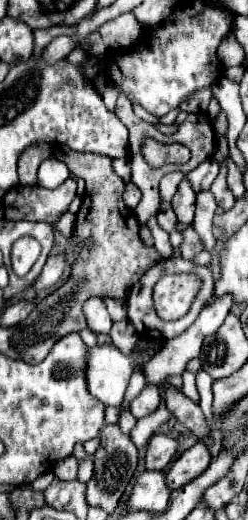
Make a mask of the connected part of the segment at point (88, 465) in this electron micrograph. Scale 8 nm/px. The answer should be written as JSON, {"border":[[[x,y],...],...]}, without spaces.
{"border":[[[87,455],[87,457],[83,457],[83,459],[79,461],[77,479],[79,479],[81,483],[87,483],[87,479],[91,479],[91,475],[93,475],[93,461],[91,461],[91,457]]]}

